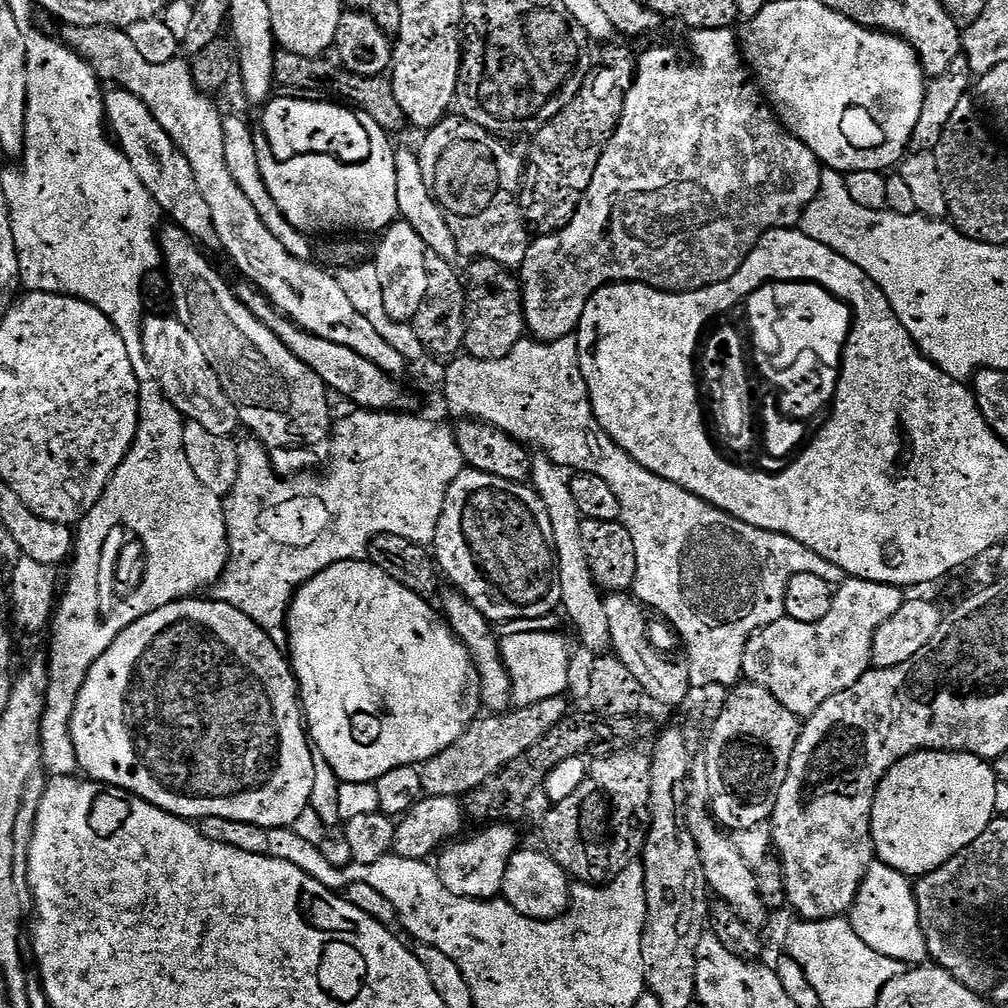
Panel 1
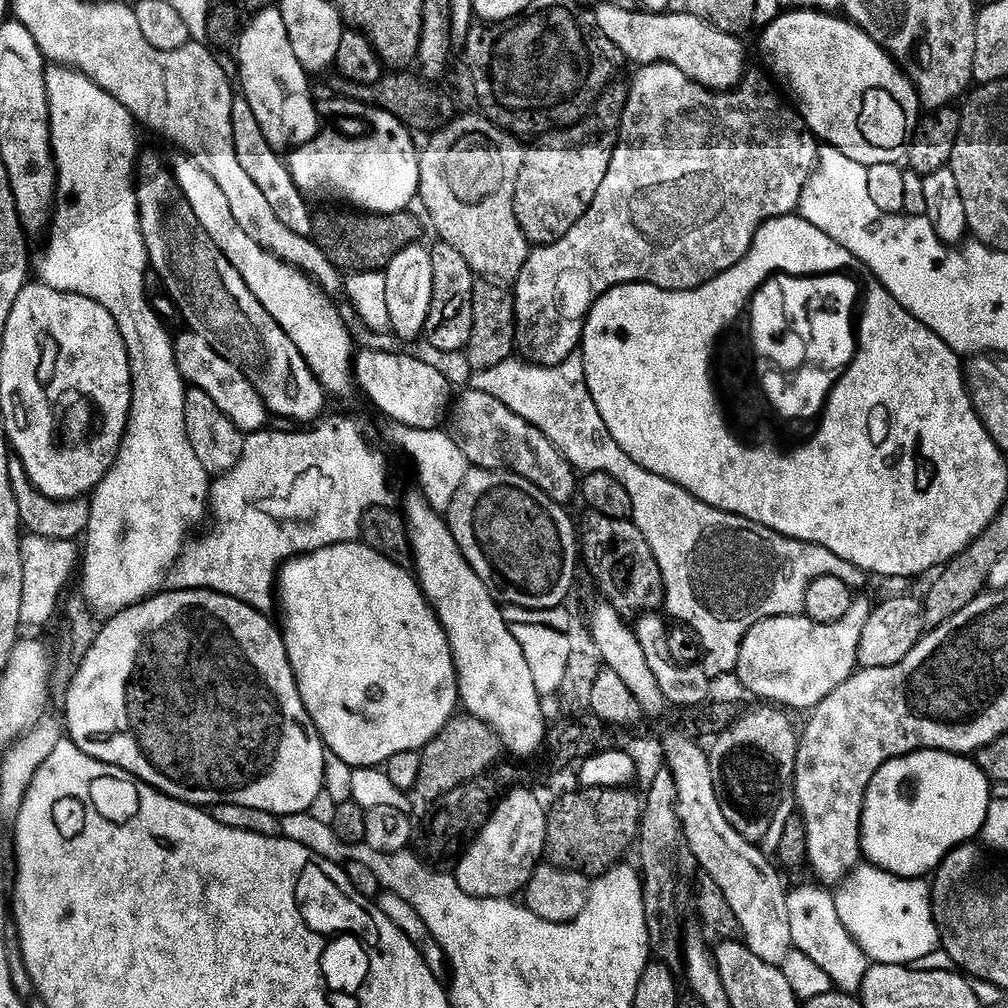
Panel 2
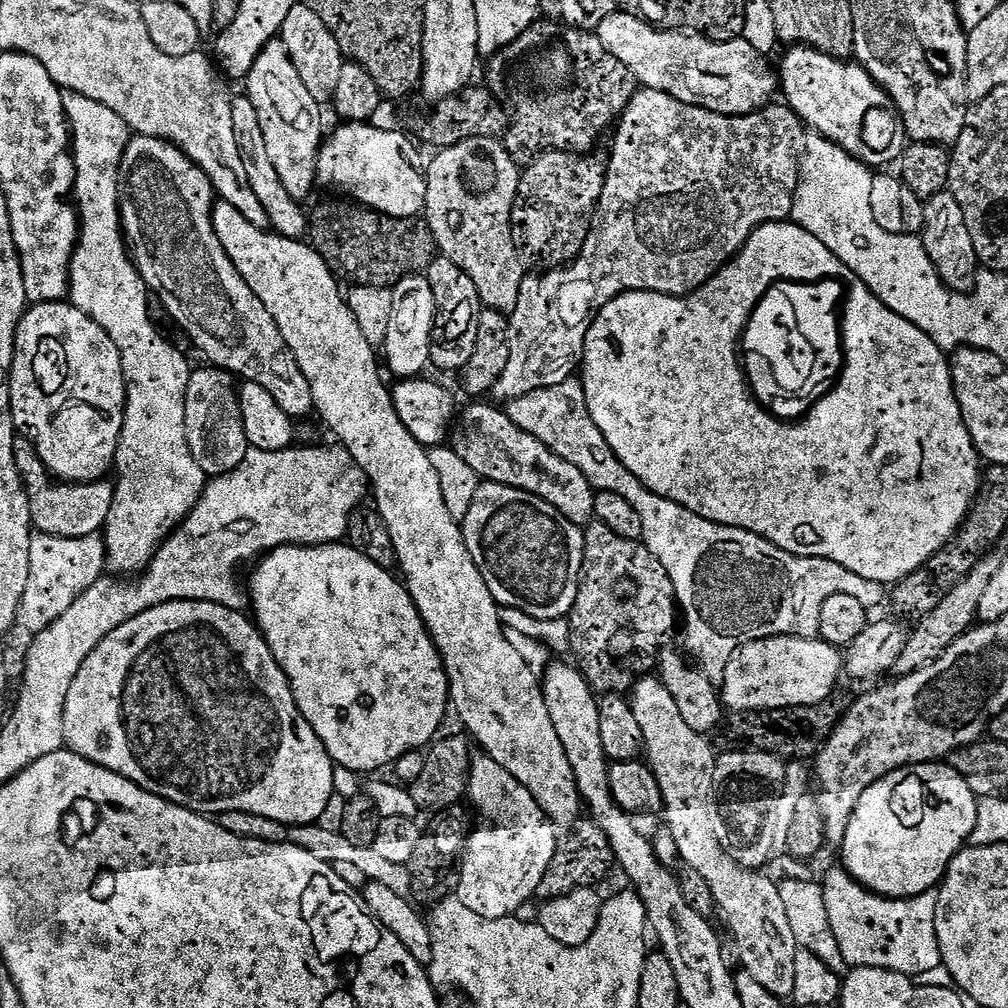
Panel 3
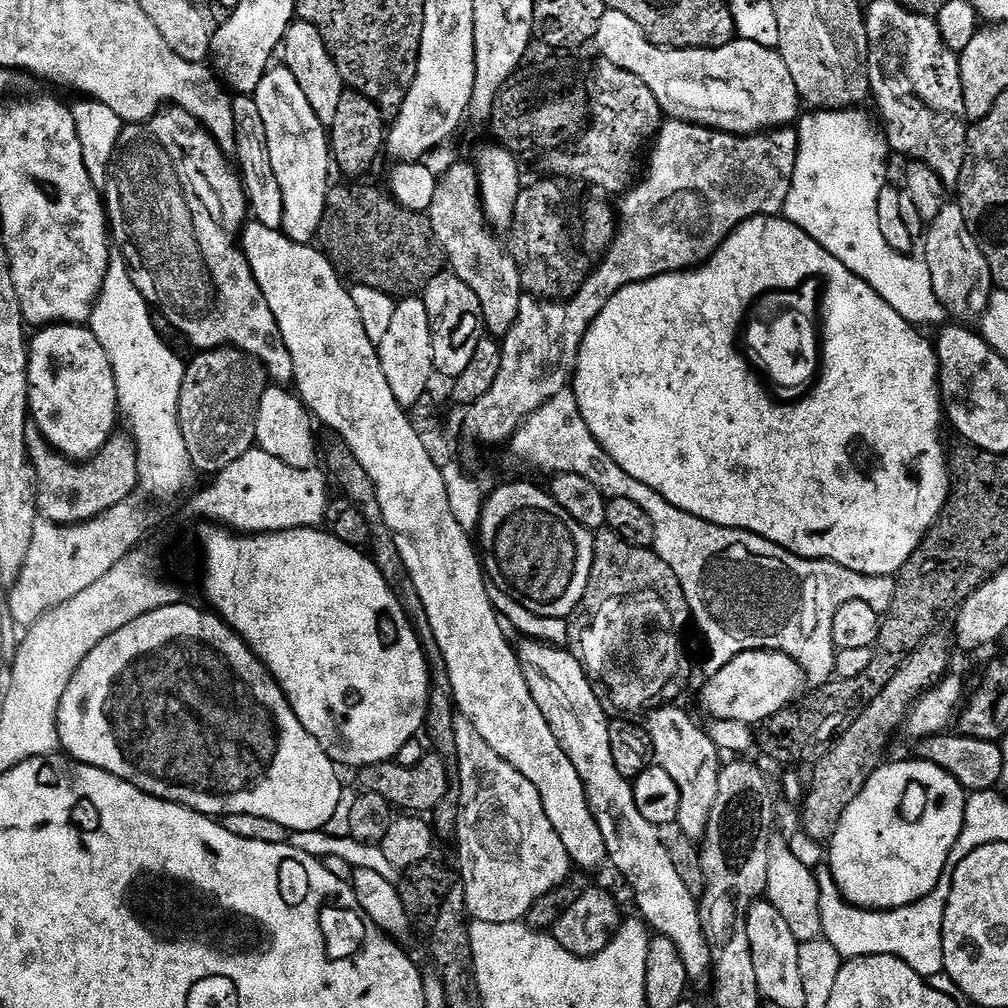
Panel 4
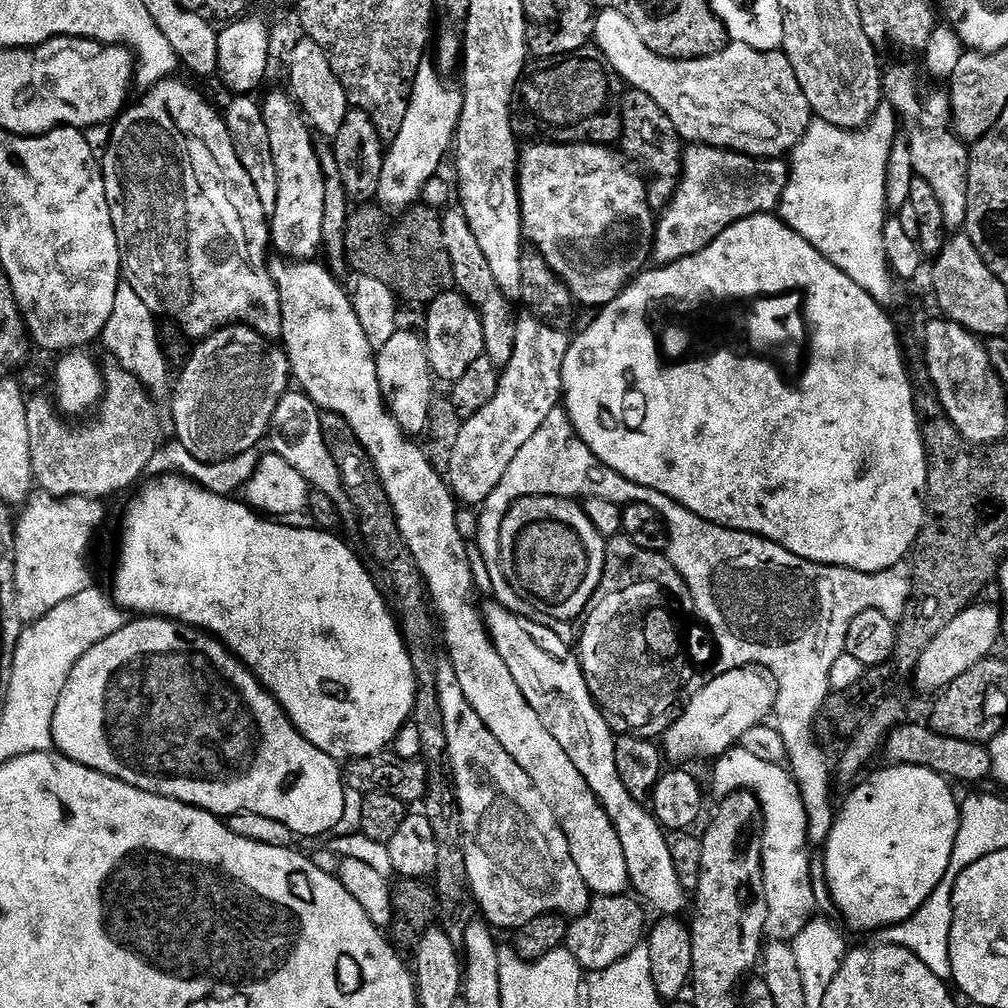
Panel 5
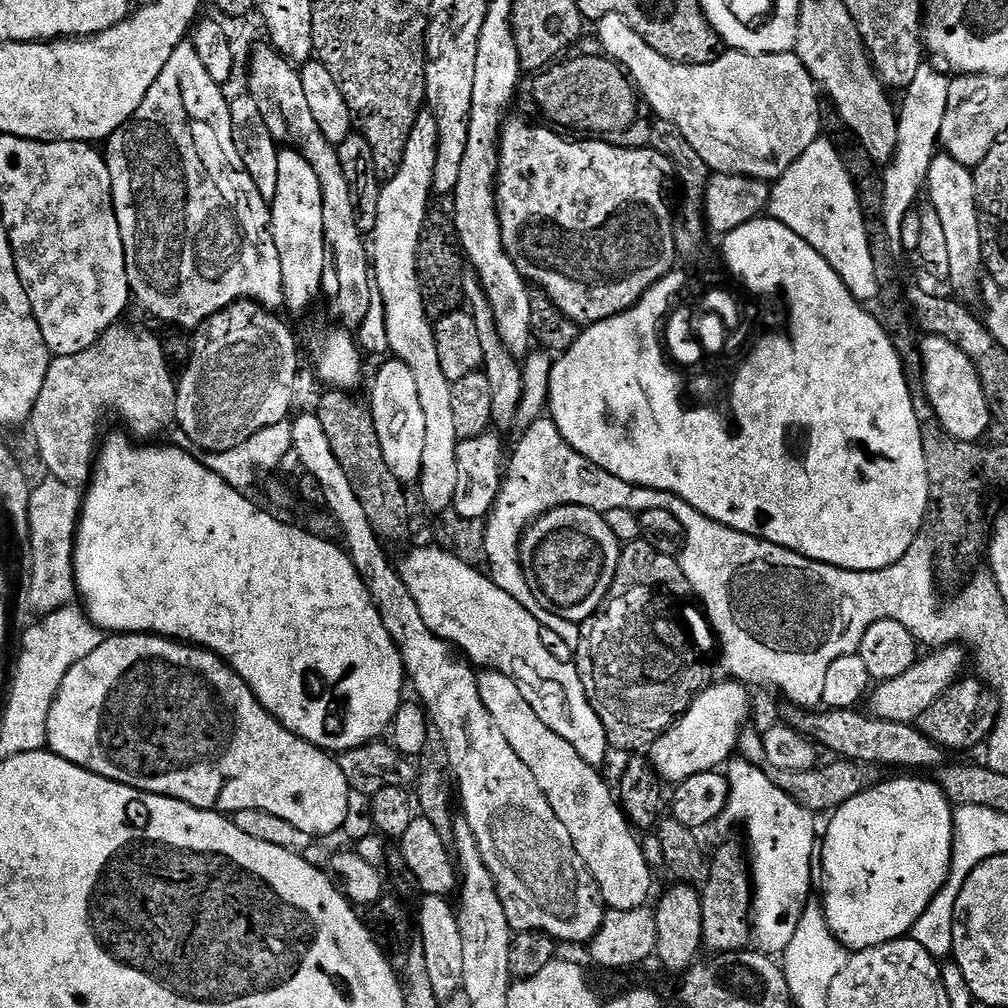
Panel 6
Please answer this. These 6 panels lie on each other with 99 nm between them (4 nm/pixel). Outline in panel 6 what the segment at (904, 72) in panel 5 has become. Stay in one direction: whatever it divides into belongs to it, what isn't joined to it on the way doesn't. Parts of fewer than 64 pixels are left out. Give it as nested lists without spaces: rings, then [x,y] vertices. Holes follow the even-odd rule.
[[[937,154],[930,162],[928,170],[926,200],[934,206],[934,210],[938,210],[938,218],[942,221],[946,233],[946,247],[950,257],[950,284],[956,288],[975,289],[982,276],[984,255],[980,234],[980,211],[976,209],[976,178],[973,169],[967,168],[947,154]]]

